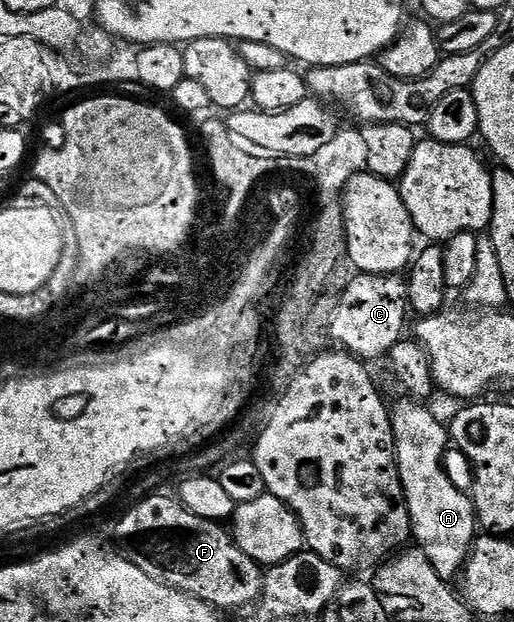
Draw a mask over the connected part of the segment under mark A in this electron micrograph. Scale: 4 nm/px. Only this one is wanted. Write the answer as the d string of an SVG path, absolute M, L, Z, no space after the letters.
M403 398L396 405L392 405L390 418L396 446L397 467L412 520L412 535L415 540L417 538L418 542L416 543L427 555L433 568L437 570L437 574L441 575L443 579L451 580L456 573L458 575L462 571L466 564L477 536L475 530L479 528L479 519L472 497L466 491L465 493L461 492L453 484L442 466L447 444L450 445L451 442L448 427L446 425L444 427L427 407L415 402L416 399L409 398Z

